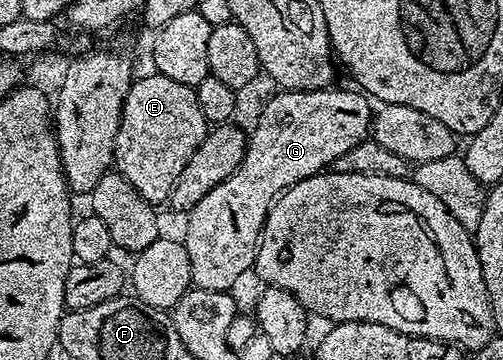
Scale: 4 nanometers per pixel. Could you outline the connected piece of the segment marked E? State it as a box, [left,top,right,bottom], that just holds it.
[114,72,210,203]

